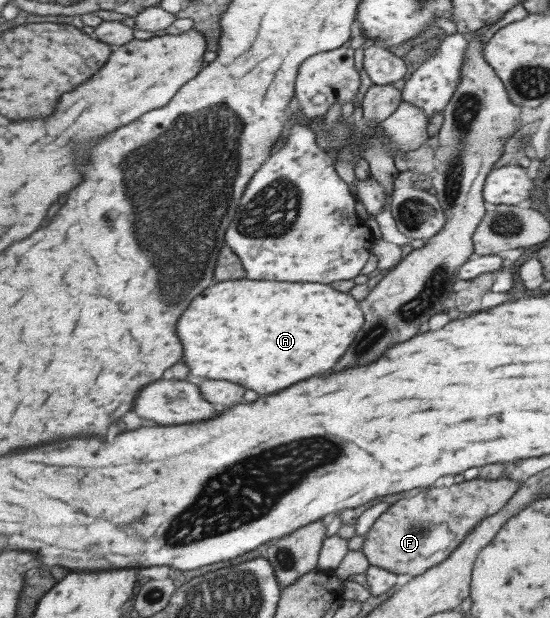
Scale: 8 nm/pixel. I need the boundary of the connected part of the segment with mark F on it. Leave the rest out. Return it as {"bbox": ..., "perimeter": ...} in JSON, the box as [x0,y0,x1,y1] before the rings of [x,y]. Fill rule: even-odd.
{"bbox":[361,475,518,577],"perimeter":[[[501,475],[497,480],[467,480],[453,484],[449,488],[431,488],[420,492],[412,492],[407,498],[394,502],[379,517],[375,519],[361,545],[361,552],[365,555],[369,565],[373,565],[393,574],[409,574],[412,577],[423,574],[428,568],[445,560],[472,528],[488,516],[495,514],[505,506],[517,491],[518,484],[509,477]]]}

